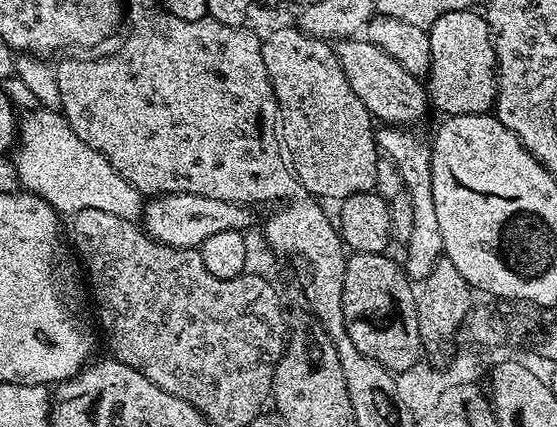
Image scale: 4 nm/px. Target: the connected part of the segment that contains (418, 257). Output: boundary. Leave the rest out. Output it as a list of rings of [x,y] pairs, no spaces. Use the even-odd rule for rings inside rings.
[[[382,126],[377,129],[376,139],[379,153],[385,159],[396,162],[403,189],[412,198],[412,238],[404,242],[404,267],[411,281],[421,282],[436,266],[436,262],[443,259],[444,253],[440,238],[440,222],[436,219],[436,201],[432,198],[431,145],[428,140],[426,144],[425,138],[417,136],[414,132],[417,131],[406,126]]]

